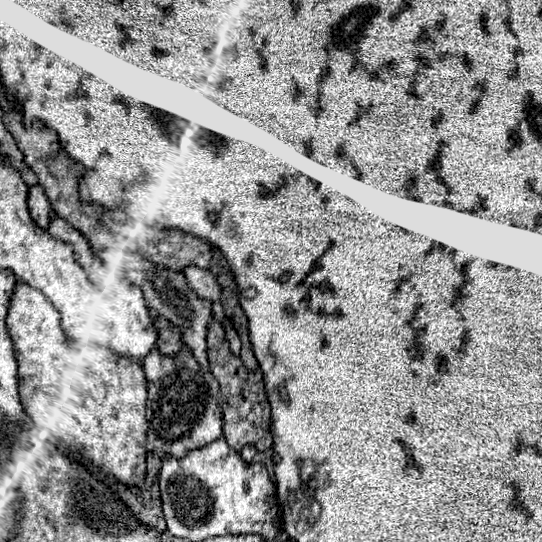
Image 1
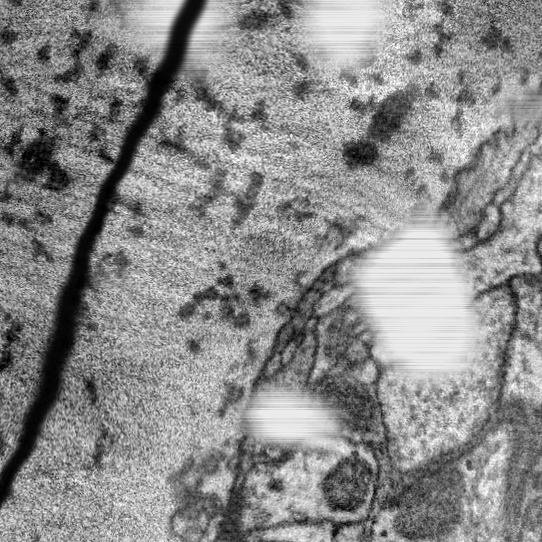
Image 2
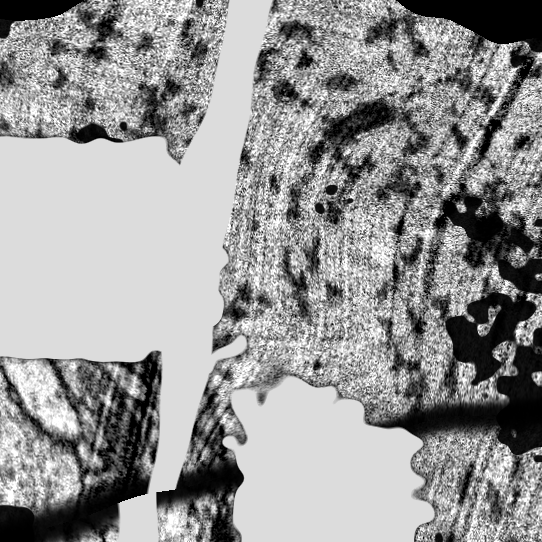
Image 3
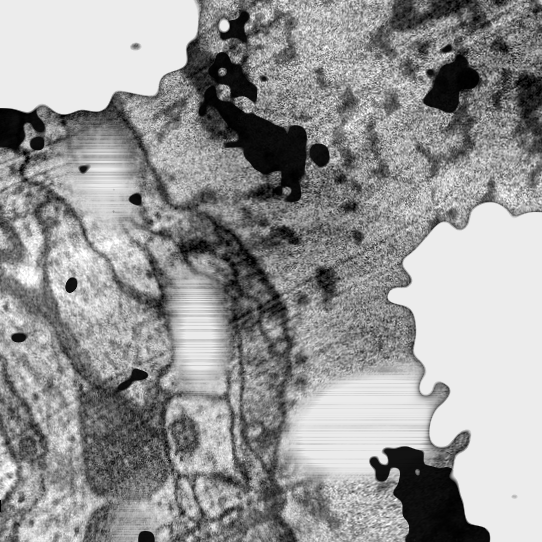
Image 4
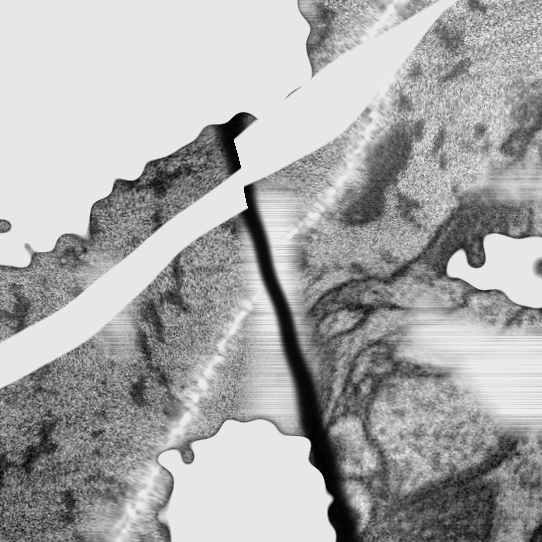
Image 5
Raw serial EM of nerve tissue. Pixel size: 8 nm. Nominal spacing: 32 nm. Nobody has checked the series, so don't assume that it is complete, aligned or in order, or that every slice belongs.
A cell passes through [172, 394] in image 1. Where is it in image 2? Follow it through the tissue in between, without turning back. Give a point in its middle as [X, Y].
[345, 408]

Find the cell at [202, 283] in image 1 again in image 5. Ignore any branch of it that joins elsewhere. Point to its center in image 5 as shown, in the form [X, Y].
[344, 319]

